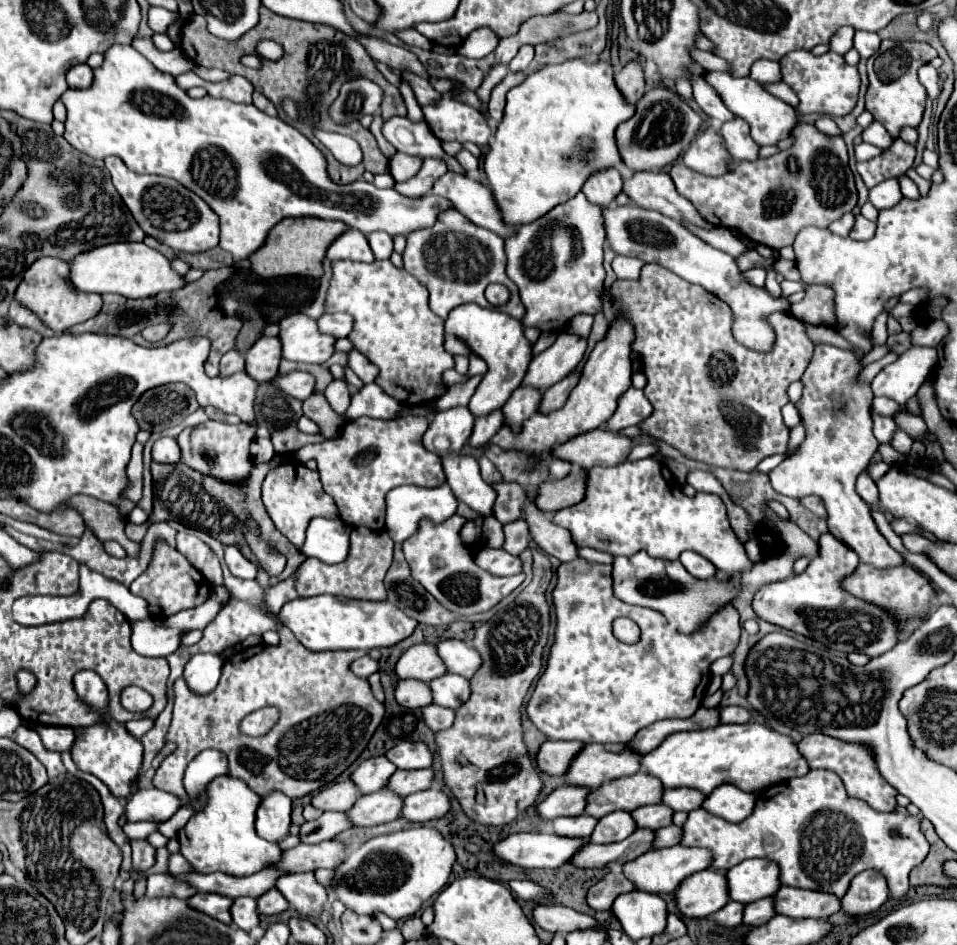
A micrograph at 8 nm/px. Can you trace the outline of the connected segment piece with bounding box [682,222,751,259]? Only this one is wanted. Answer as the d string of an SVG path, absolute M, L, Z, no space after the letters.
M682 222L682 224L706 243L727 252L735 259L751 248L735 238L728 228L718 226L711 230L705 230L688 222Z

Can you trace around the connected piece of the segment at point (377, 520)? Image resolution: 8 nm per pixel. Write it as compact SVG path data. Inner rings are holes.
M362 416L358 420L348 420L340 436L304 446L294 456L300 462L316 458L318 474L324 480L324 492L334 498L340 518L346 524L354 528L366 526L370 530L384 530L384 496L392 488L402 484L436 488L446 482L440 456L422 446L426 428L426 418L378 420Z

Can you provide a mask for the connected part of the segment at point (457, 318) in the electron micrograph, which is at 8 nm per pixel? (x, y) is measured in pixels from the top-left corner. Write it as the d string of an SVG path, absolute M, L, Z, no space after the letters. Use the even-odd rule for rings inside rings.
M462 304L448 314L446 334L460 338L474 354L484 358L488 364L488 372L484 374L482 382L478 384L474 396L468 402L468 410L474 414L474 418L486 416L502 408L502 404L510 398L510 394L520 386L522 376L526 374L526 368L532 360L532 346L524 338L522 324L494 308L482 308L478 304Z

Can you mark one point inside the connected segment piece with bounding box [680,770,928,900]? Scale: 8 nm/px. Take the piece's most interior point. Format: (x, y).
(821, 838)

